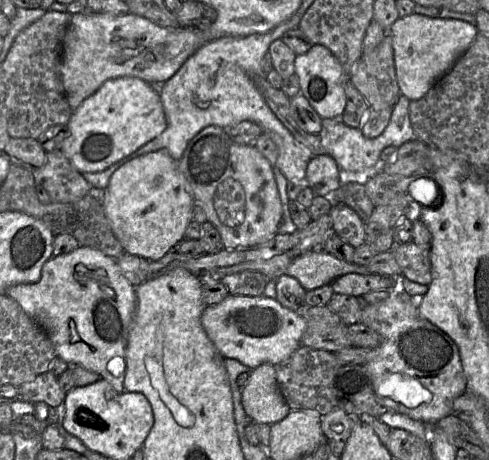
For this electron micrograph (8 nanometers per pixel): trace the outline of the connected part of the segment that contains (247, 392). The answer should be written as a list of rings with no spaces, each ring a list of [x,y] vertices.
[[[271,364],[260,365],[251,371],[247,385],[241,390],[241,402],[249,420],[255,423],[274,424],[292,410],[280,392],[275,367]]]

